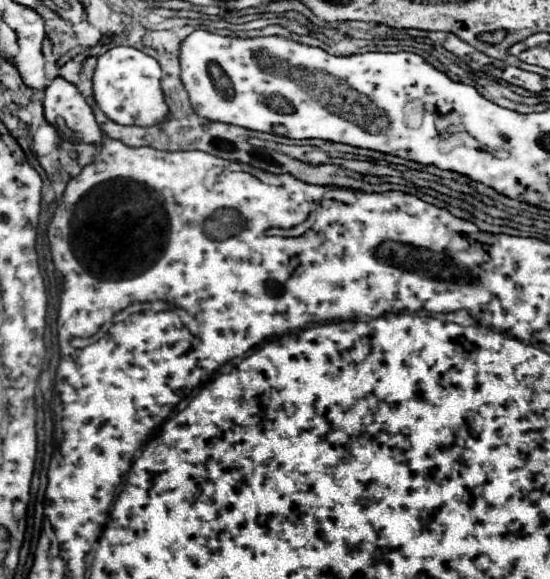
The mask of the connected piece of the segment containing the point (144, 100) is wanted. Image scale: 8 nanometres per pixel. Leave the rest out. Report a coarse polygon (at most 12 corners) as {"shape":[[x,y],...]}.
{"shape":[[128,47],[98,57],[100,111],[118,125],[166,119],[156,67],[136,69]]}

